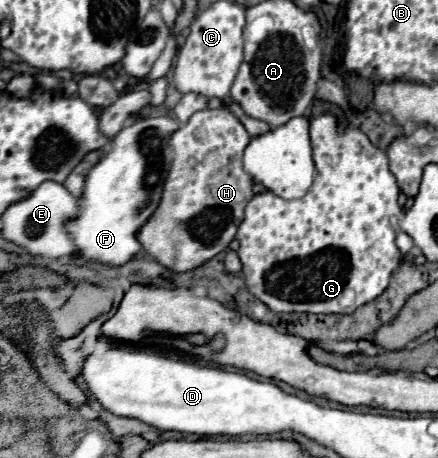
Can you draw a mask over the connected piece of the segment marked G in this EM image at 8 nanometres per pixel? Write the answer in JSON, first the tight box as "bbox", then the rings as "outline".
{"bbox":[238,112,402,314],"outline":[[[324,112],[320,116],[316,116],[310,124],[310,140],[312,140],[312,150],[314,150],[314,162],[316,162],[316,178],[314,178],[314,184],[312,188],[306,192],[306,196],[302,200],[278,200],[278,196],[270,190],[262,192],[262,194],[256,194],[248,206],[246,206],[246,214],[244,214],[244,220],[242,224],[238,226],[238,242],[240,242],[240,248],[238,248],[238,256],[242,260],[242,272],[244,272],[244,278],[246,278],[246,286],[248,290],[260,300],[264,302],[268,308],[272,308],[274,312],[316,312],[316,314],[352,314],[356,308],[364,306],[366,302],[372,302],[376,300],[386,288],[388,288],[388,282],[390,282],[390,276],[392,272],[396,270],[396,266],[400,264],[402,260],[402,254],[400,250],[396,248],[394,244],[394,236],[396,232],[400,230],[398,228],[398,222],[400,222],[400,214],[402,214],[402,208],[398,204],[398,196],[400,196],[400,188],[396,184],[396,178],[394,174],[388,170],[388,156],[384,150],[376,148],[368,136],[358,130],[358,128],[346,128],[346,130],[340,130],[340,124],[338,124],[338,118],[330,112]]]}

